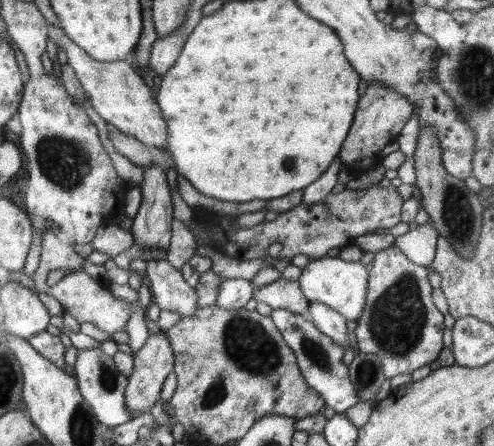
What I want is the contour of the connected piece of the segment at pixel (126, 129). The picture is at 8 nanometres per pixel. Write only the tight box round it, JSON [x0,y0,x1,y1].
[48,25,167,148]

